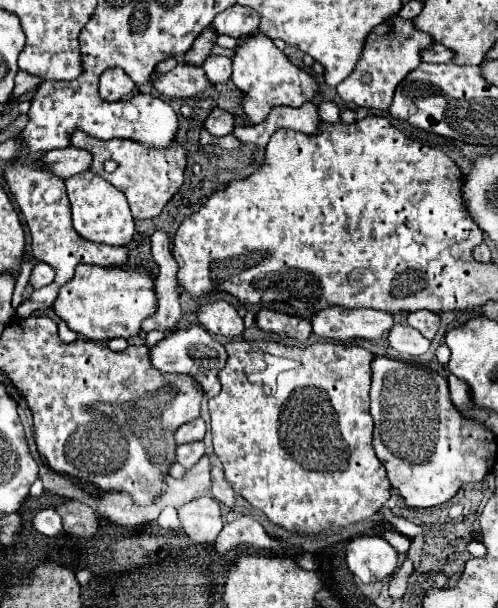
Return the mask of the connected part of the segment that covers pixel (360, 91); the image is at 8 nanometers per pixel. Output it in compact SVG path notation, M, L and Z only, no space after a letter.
M394 16L394 20L386 20L384 24L380 24L380 28L374 28L364 44L362 50L362 58L356 66L356 70L352 72L352 76L348 76L348 80L344 80L342 84L336 86L340 98L344 102L352 102L356 106L362 108L374 108L374 110L388 110L388 106L392 104L392 94L396 90L396 86L400 84L400 80L404 80L404 76L414 70L422 60L420 60L420 52L432 42L432 38L420 30L414 28L412 20L400 20L398 16Z

